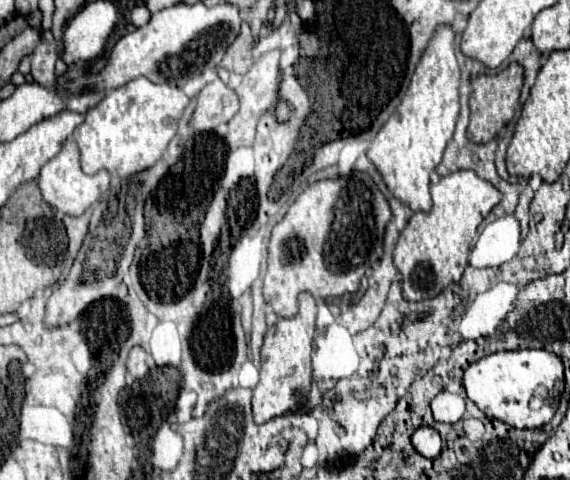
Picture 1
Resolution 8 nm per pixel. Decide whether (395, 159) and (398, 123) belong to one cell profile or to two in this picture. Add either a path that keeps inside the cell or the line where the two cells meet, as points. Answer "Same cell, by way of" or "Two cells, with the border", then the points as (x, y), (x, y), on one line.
Same cell, by way of (399, 142)

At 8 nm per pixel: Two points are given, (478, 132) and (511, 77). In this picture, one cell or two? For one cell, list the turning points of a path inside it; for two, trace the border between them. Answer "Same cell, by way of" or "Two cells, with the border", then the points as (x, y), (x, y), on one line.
Same cell, by way of (494, 105)

